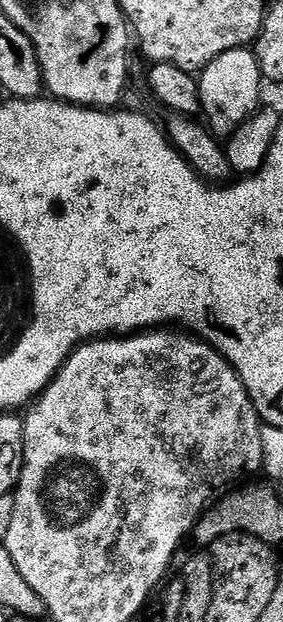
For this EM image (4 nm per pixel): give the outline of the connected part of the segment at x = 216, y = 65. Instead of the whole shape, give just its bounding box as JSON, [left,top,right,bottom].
[198,48,264,137]

